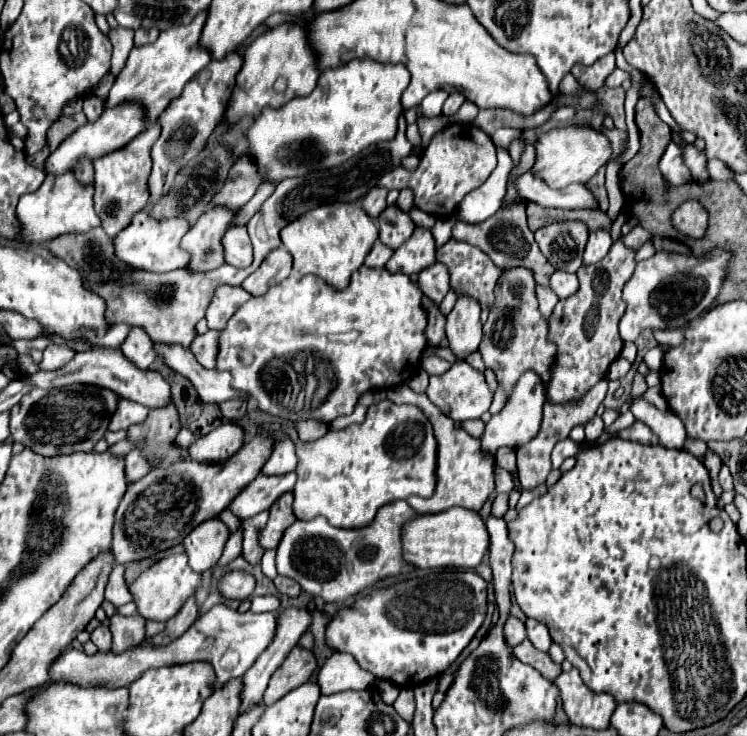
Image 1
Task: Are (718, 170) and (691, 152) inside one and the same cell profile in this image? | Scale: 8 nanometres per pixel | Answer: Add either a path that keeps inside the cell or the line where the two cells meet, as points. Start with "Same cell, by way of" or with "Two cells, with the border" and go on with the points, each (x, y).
Two cells, with the border (709, 159), (707, 168), (711, 178)

